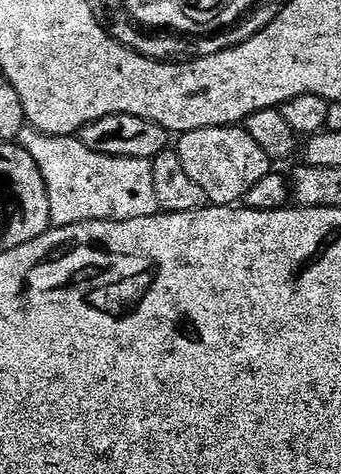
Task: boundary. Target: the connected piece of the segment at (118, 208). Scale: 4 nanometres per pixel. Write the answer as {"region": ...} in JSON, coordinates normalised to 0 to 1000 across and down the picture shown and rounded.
{"region":[[[88,270],[56,281],[50,300],[97,329],[132,380],[152,479],[276,464],[352,468],[469,449],[440,333],[320,329],[273,321],[229,287],[126,283]]]}

